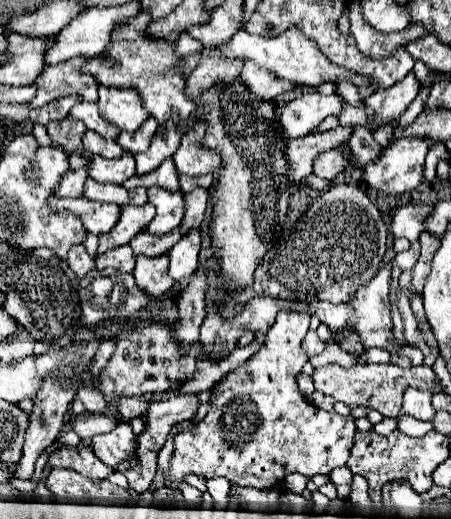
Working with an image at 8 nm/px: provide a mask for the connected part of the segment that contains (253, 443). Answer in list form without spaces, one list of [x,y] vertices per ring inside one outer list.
[[[278,312],[278,318],[274,320],[274,326],[266,334],[266,344],[254,356],[250,356],[242,368],[226,374],[220,382],[216,382],[210,388],[210,410],[208,410],[208,414],[198,424],[194,424],[188,430],[182,430],[182,432],[178,432],[174,436],[174,454],[172,454],[172,460],[170,460],[170,476],[172,476],[172,480],[180,482],[182,476],[186,476],[186,474],[196,474],[196,476],[202,476],[202,478],[224,476],[236,486],[252,486],[252,488],[264,490],[264,488],[278,486],[290,472],[298,472],[298,474],[304,474],[308,478],[312,478],[316,474],[326,474],[328,476],[334,468],[342,468],[346,464],[346,460],[350,456],[350,446],[354,444],[354,434],[356,434],[354,418],[352,416],[340,416],[334,410],[326,412],[326,410],[316,408],[308,398],[302,396],[302,392],[298,390],[298,384],[296,384],[296,376],[302,370],[302,366],[306,364],[306,360],[308,360],[308,356],[302,350],[302,340],[304,340],[304,336],[308,332],[308,324],[310,324],[310,314],[308,312]]]

